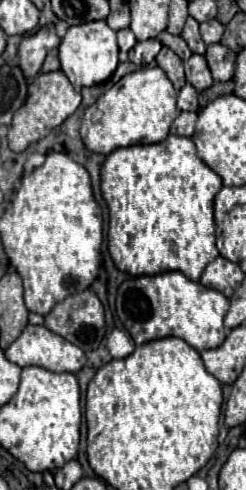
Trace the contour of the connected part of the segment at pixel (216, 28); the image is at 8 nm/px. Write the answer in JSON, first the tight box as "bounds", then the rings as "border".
{"bounds":[201,19,225,45],"border":[[[217,19],[201,23],[201,37],[203,37],[205,45],[219,43],[219,39],[221,39],[221,35],[223,35],[223,29],[225,29],[225,27],[223,27]]]}

